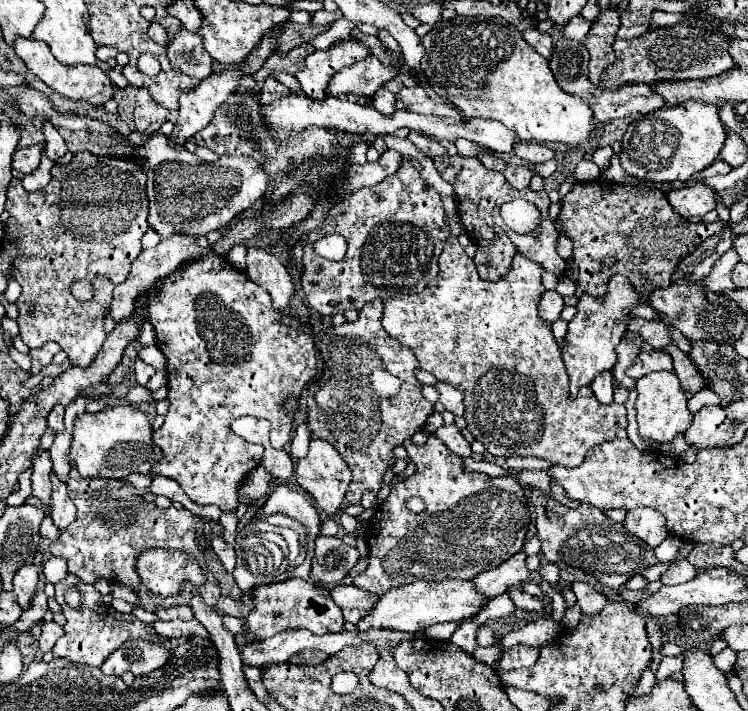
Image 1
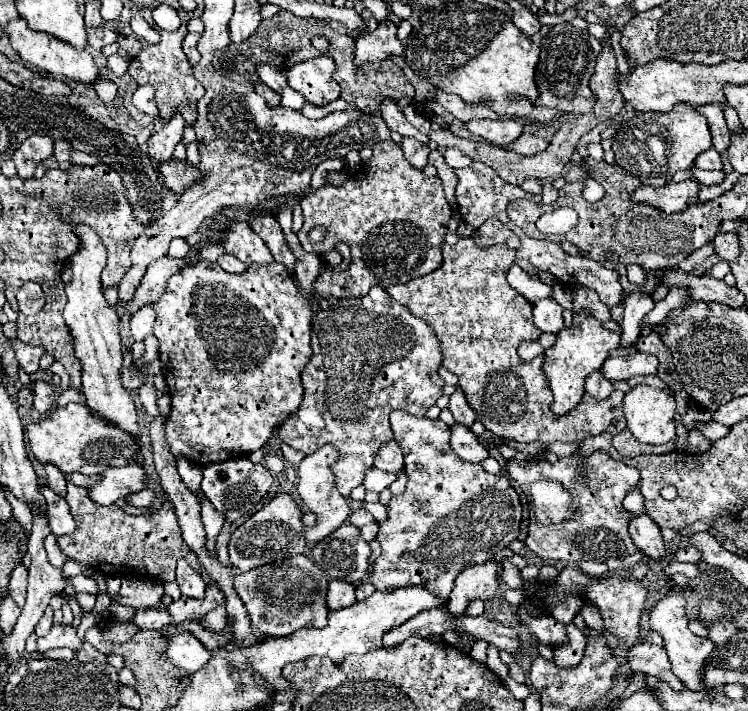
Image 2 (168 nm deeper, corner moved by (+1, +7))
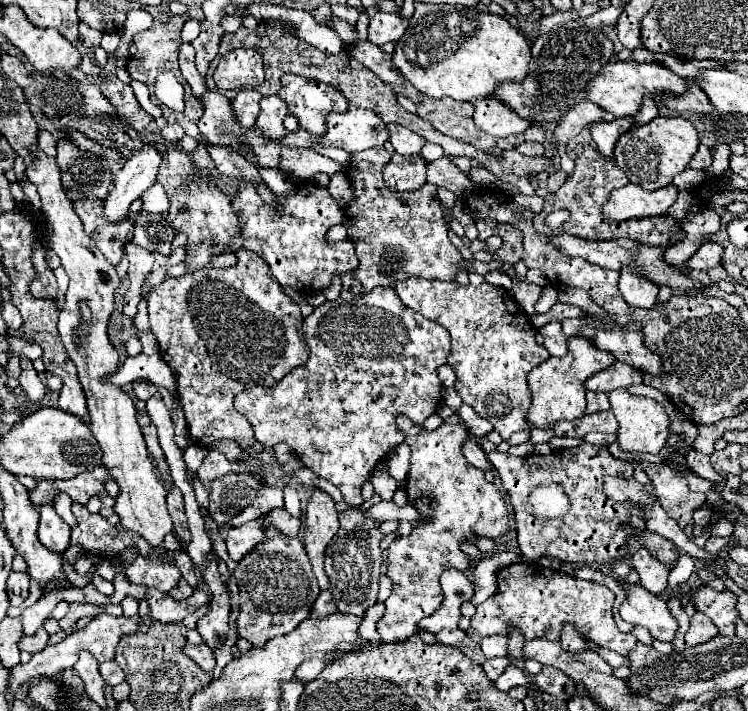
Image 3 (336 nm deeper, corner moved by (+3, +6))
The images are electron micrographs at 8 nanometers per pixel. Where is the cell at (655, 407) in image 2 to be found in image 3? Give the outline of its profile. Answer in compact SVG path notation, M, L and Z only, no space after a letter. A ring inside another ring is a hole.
M614 389L614 393L608 395L610 405L612 405L612 413L618 421L618 445L622 451L626 453L652 453L658 455L660 449L664 447L666 439L668 439L668 415L664 411L664 407L648 397L636 397L632 393L628 393L626 389Z

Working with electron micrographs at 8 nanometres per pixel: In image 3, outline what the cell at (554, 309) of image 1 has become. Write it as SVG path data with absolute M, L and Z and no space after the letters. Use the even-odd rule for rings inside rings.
M548 323L544 329L540 329L544 337L544 347L552 357L564 357L568 353L568 337L562 331L560 323Z

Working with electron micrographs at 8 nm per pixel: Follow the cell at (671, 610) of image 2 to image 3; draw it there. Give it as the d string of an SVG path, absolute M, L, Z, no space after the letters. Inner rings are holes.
M620 583L620 587L626 591L626 601L620 607L622 619L626 623L646 627L652 637L670 643L674 639L678 623L674 617L670 617L666 601L654 597L650 591L642 589L642 585Z

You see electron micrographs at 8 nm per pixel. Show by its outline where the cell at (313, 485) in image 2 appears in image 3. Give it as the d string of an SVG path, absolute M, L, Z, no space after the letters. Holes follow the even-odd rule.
M312 489L312 497L304 515L304 547L322 591L328 589L328 577L324 573L324 551L336 531L338 511L334 509L332 497L320 489Z

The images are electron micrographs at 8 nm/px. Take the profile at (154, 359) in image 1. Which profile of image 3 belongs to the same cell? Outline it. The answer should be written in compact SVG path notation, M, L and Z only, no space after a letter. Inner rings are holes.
M140 353L136 357L126 357L124 365L114 375L108 375L108 381L114 385L124 385L140 379L146 379L168 391L176 387L174 371L164 363L164 359L158 353L153 355Z

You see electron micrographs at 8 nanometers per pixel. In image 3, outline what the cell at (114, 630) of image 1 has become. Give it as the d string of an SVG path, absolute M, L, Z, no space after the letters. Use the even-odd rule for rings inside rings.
M38 629L38 633L34 633L32 637L22 637L18 647L20 651L28 651L28 653L38 653L46 647L46 641L48 641L48 635L44 629Z

